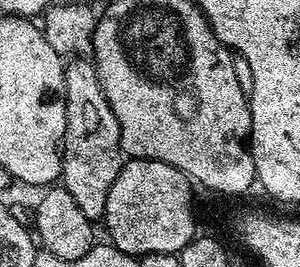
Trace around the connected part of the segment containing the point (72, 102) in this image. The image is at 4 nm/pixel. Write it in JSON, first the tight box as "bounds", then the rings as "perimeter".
{"bounds":[61,58,125,222],"perimeter":[[[71,58],[63,65],[65,74],[65,138],[61,155],[62,187],[73,194],[85,218],[92,222],[103,220],[109,190],[117,182],[125,163],[125,153],[119,142],[119,123],[101,90],[94,63],[87,58]]]}

